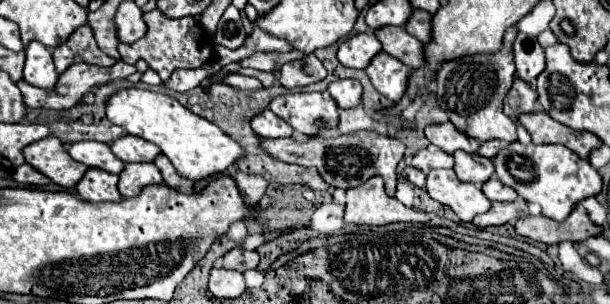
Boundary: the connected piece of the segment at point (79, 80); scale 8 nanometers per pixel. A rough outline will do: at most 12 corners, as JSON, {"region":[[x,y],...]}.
{"region":[[75,63],[63,71],[53,91],[17,81],[27,107],[67,109],[89,87],[125,79],[133,65]]}

